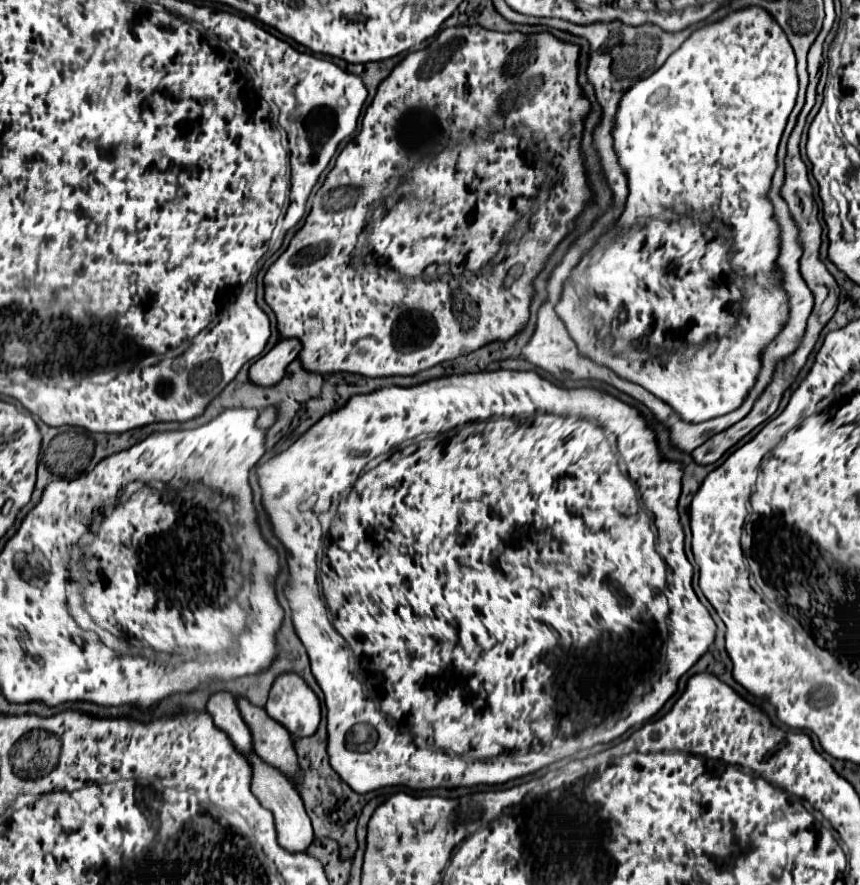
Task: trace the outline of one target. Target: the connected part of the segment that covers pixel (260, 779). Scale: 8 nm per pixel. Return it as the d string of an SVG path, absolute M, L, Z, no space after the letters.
M256 753L254 755L246 755L246 761L252 767L252 781L250 787L254 791L254 795L258 795L258 801L264 803L264 807L274 815L274 825L276 825L276 839L278 845L284 851L290 853L298 853L298 851L306 851L310 847L310 843L314 841L314 833L312 833L312 825L310 825L310 817L304 811L302 799L298 795L298 791L292 787L292 783L280 775L280 771L276 771L276 767L270 767L266 761L262 761Z

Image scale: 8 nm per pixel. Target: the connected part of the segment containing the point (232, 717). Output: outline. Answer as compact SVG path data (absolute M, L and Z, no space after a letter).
M218 691L214 693L208 703L206 709L212 713L214 723L226 731L226 735L230 737L230 741L234 743L234 747L244 755L252 751L252 735L250 729L246 727L246 723L242 721L242 715L236 707L236 699L228 693L228 691Z

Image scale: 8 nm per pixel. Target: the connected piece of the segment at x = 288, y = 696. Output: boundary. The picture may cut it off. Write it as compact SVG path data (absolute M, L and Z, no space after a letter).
M296 673L276 677L264 709L274 721L286 727L294 739L312 735L320 723L320 701Z

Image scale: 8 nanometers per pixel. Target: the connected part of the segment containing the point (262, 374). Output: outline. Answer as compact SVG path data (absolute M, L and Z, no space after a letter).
M284 339L278 341L264 357L260 357L256 363L252 363L248 375L252 383L258 383L260 387L276 385L288 367L300 353L300 341L298 339Z

